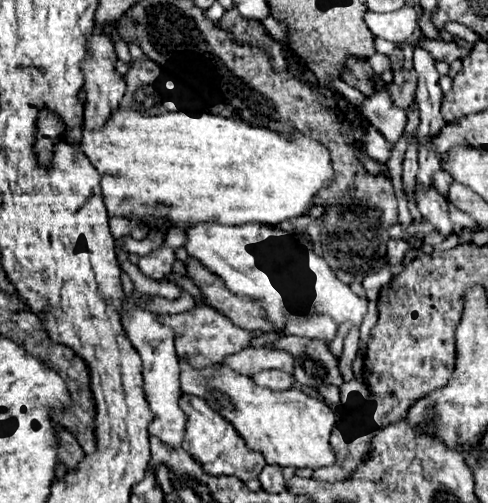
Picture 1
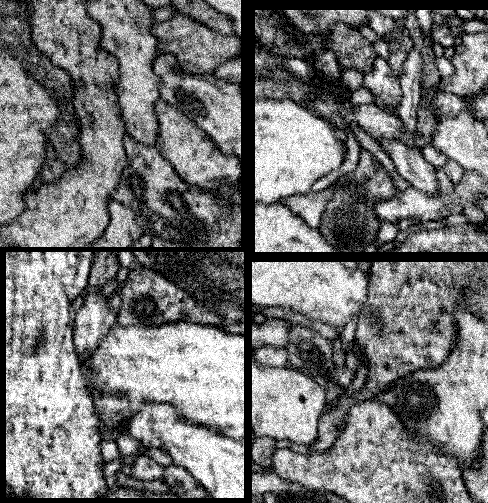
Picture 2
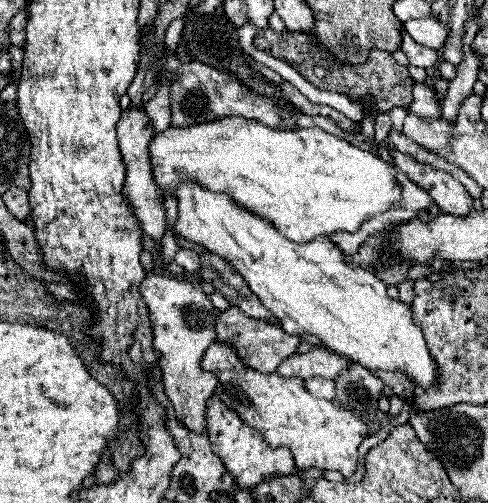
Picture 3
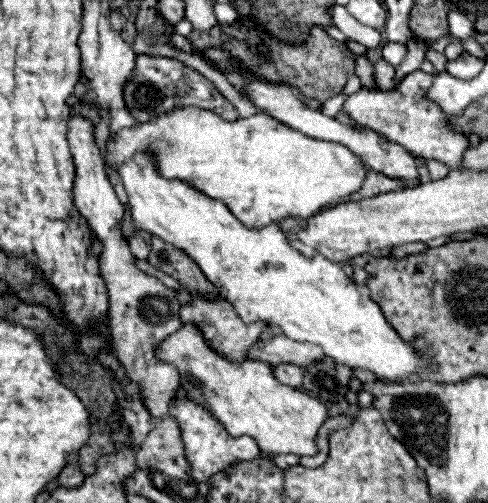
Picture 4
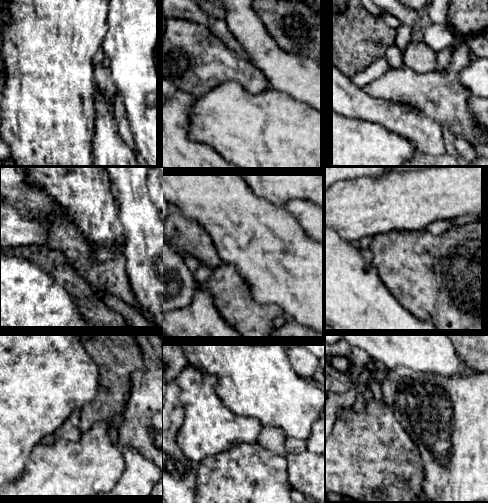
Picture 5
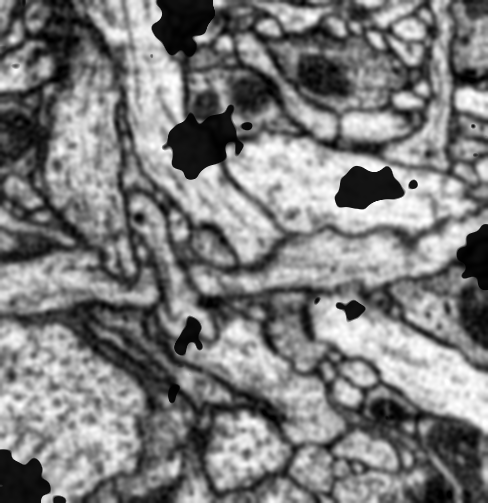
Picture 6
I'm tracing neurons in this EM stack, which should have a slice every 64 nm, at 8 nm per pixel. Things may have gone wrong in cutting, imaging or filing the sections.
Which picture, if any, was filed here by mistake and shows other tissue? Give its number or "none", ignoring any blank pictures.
none

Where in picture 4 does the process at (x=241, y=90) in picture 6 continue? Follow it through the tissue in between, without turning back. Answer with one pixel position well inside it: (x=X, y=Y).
(x=160, y=86)

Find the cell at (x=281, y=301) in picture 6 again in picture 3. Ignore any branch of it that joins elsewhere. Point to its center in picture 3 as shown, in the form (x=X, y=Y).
(x=264, y=345)

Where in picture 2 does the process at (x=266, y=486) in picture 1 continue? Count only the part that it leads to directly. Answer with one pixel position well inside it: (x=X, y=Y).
(x=262, y=450)

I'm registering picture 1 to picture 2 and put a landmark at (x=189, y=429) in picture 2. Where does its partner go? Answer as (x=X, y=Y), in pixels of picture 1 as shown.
(x=198, y=218)

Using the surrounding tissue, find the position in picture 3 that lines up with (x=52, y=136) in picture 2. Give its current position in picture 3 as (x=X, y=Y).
(x=104, y=433)

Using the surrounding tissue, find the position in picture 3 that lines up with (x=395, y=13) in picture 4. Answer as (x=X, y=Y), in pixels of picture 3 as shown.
(x=453, y=34)

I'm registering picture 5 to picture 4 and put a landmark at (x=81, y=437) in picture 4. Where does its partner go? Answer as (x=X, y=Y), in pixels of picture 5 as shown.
(x=84, y=389)

